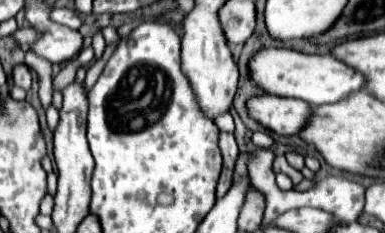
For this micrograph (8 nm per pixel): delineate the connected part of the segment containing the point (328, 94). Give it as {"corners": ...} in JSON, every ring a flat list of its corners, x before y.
{"corners":[[263,48,253,54,249,60,249,78,265,94,299,98,311,106,333,104,337,98,345,98,365,86,365,78,361,78,359,72,351,70,331,54,303,54,287,48]]}

